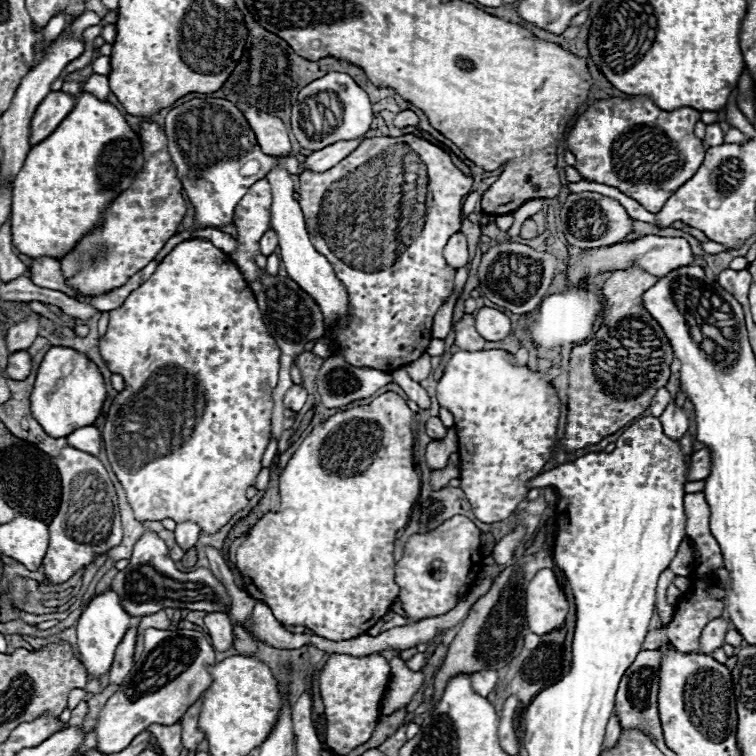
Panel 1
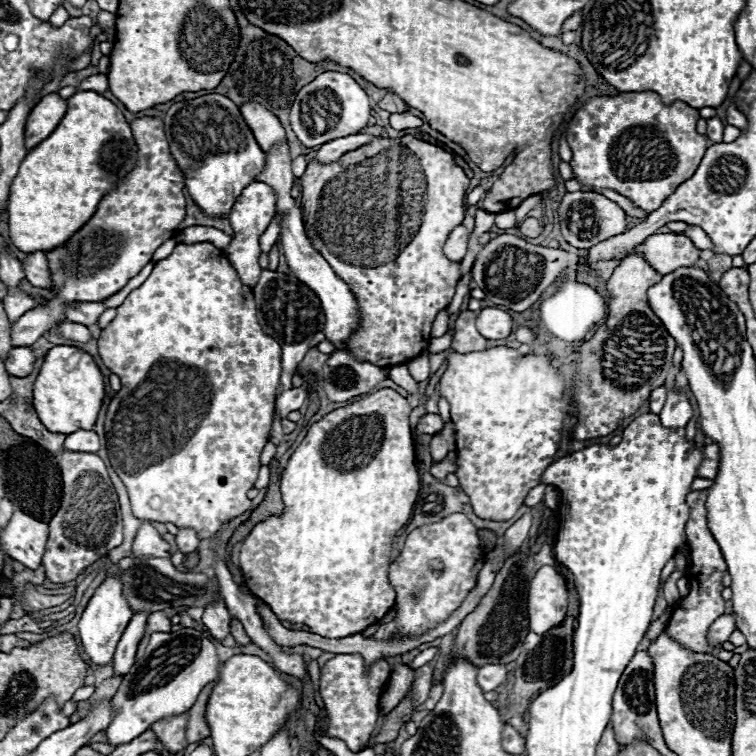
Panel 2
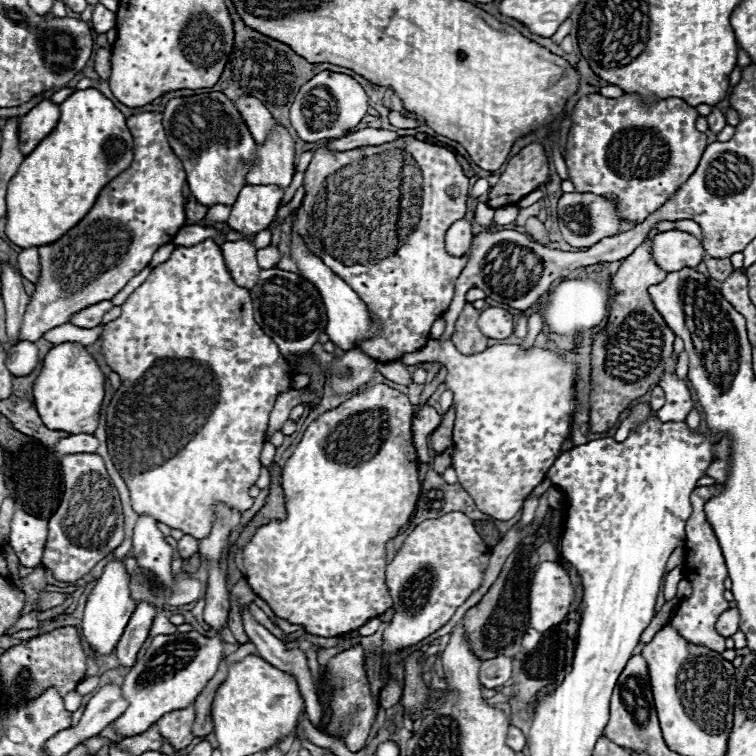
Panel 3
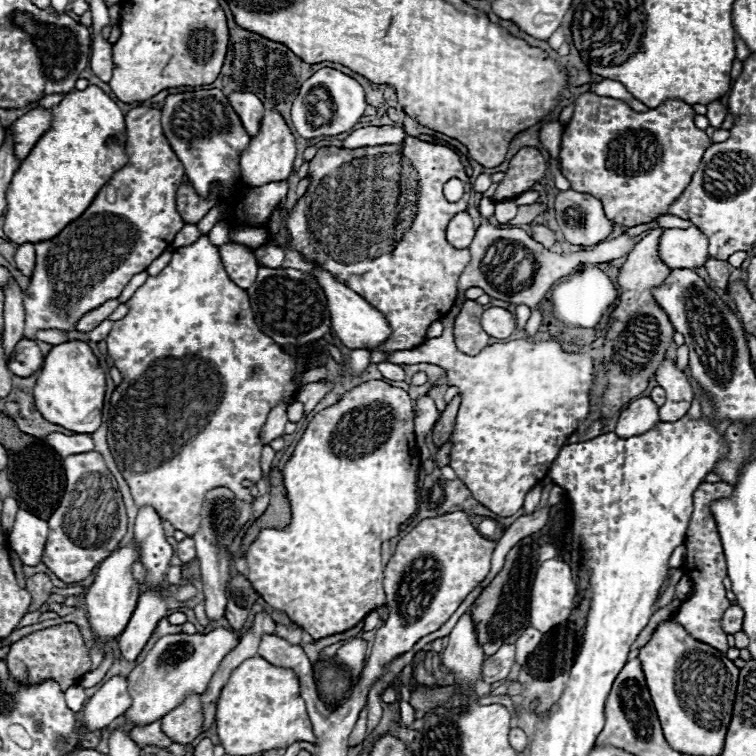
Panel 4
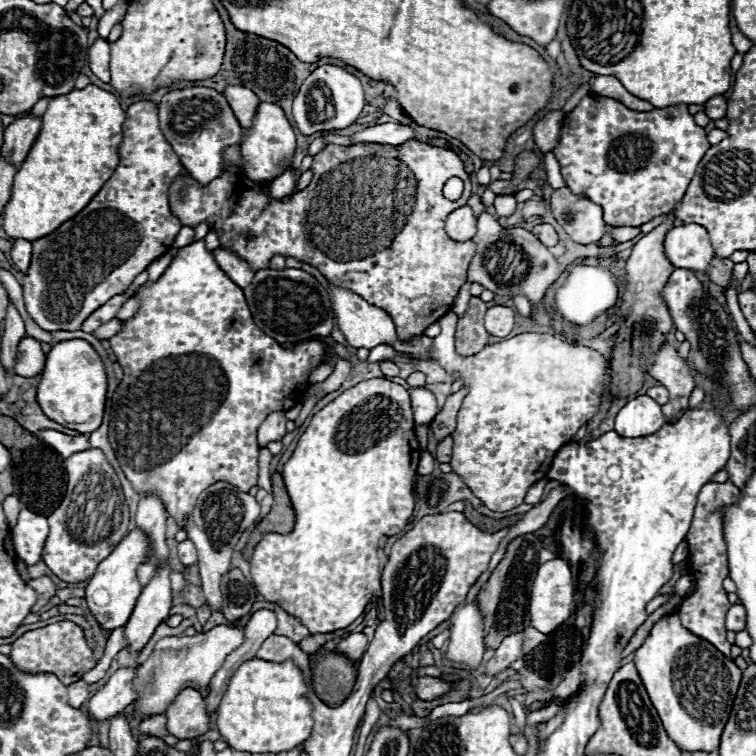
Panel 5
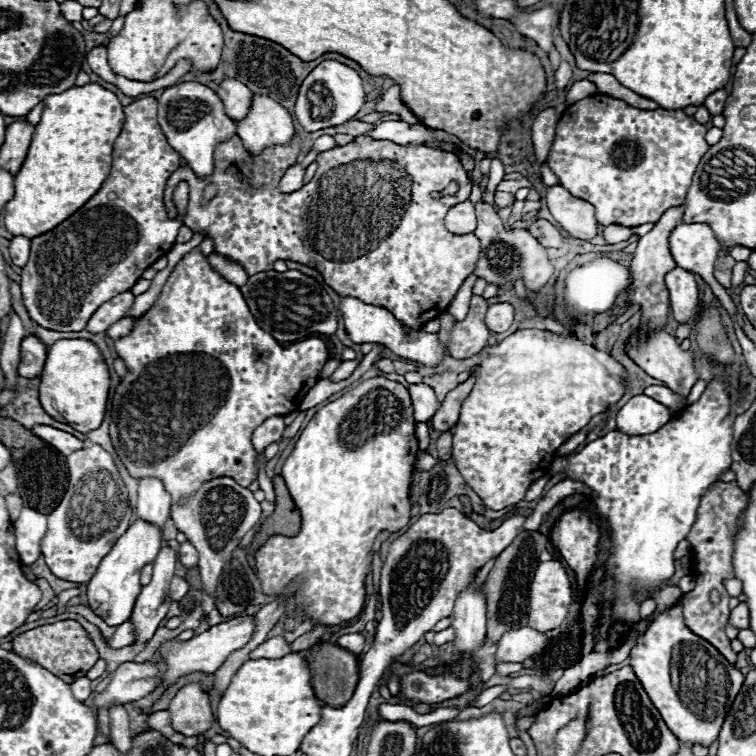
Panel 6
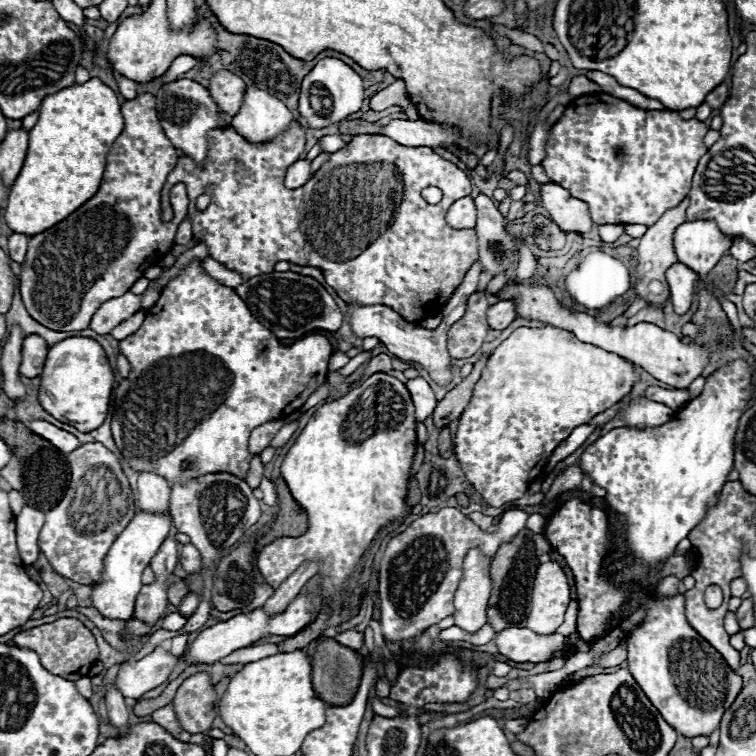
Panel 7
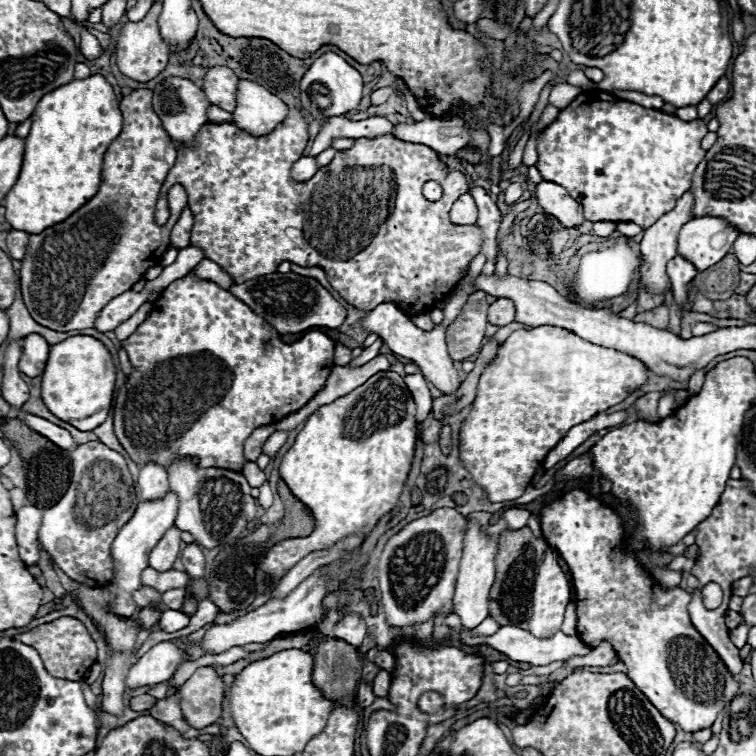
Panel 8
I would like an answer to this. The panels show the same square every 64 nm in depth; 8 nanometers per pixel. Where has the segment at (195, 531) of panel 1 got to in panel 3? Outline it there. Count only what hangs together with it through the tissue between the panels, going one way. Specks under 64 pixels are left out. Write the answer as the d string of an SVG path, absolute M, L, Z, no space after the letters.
M184 534L180 540L178 540L178 554L182 558L190 558L192 554L198 552L198 540L192 538L190 534Z

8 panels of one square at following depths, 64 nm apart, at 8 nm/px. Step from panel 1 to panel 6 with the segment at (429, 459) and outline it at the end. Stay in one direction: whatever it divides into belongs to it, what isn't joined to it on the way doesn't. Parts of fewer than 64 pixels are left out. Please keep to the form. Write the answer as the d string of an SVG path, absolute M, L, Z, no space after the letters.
M468 378L464 384L456 386L452 392L446 394L446 400L442 402L442 406L438 408L438 412L432 416L432 428L440 434L452 430L458 422L458 414L460 414L460 406L466 400L466 396L470 394L474 386L474 378Z

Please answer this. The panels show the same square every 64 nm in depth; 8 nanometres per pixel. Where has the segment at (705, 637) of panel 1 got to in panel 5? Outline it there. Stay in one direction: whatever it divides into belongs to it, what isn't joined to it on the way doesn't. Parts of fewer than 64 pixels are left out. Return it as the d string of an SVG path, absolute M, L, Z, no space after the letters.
M740 604L730 606L728 614L726 614L726 630L730 632L740 632L746 628L746 610Z

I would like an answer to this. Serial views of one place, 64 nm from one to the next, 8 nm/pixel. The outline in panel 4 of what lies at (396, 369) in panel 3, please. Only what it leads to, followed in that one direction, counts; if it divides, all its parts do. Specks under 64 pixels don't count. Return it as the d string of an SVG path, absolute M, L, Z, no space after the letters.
M380 362L378 364L378 370L382 372L384 378L388 380L398 380L398 382L404 382L404 370L400 364L392 364L392 362Z

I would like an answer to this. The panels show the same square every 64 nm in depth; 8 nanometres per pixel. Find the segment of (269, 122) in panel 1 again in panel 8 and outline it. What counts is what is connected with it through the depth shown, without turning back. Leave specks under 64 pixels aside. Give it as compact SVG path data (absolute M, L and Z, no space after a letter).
M214 66L208 70L206 78L204 78L204 94L206 98L220 106L226 112L236 110L236 86L238 86L240 78L236 78L236 74L232 74L232 70L228 70L226 66Z

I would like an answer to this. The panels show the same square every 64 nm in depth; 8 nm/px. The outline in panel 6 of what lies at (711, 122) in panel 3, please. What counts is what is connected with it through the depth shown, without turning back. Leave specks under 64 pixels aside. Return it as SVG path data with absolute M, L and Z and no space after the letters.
M718 90L718 92L714 92L714 94L710 94L708 98L706 98L706 102L704 102L704 106L708 108L708 112L712 114L712 116L720 116L722 114L722 110L724 110L724 102L726 102L726 90Z

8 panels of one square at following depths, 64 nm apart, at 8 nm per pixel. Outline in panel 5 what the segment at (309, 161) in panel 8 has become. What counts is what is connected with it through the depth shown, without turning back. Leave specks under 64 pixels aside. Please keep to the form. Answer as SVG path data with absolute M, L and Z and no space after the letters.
M286 170L282 176L274 178L270 184L268 184L268 196L270 198L286 198L294 186L296 186L296 178L292 174L294 170Z

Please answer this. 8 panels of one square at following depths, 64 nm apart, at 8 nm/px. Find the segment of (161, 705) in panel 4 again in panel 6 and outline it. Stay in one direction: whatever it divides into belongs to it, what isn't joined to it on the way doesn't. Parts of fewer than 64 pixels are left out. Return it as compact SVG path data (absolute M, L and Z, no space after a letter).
M236 616L228 622L222 622L218 626L212 626L210 630L198 634L198 636L192 636L190 640L186 642L178 642L176 638L172 640L164 640L162 646L154 652L154 656L150 658L150 662L160 662L164 660L168 664L168 670L164 672L164 678L160 682L160 686L164 688L164 692L174 686L182 676L188 676L188 674L194 674L194 672L202 672L202 674L214 674L226 660L228 654L232 654L234 650L240 650L250 638L252 638L252 632L256 628L256 622L254 622L254 616Z

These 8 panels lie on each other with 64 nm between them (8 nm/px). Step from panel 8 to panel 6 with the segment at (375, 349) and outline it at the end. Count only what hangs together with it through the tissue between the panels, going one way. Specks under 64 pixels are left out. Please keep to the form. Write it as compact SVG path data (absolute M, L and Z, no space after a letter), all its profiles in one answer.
M344 360L340 362L340 366L336 368L336 372L330 376L330 382L340 382L340 380L346 380L358 366L358 360Z

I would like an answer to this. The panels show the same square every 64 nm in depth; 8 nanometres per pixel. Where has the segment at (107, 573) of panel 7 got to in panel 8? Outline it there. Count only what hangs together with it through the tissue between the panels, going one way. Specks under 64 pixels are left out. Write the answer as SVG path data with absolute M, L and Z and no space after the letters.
M168 492L166 498L162 498L162 500L142 502L142 504L138 504L134 516L124 524L124 528L118 532L116 540L112 542L114 578L102 590L110 592L114 596L114 600L110 602L110 610L114 614L130 618L136 612L136 602L132 600L132 592L136 592L142 586L140 574L148 566L148 554L152 552L152 546L156 546L156 542L160 542L160 538L164 536L164 530L168 530L168 526L174 526L176 510L178 510L178 498L172 492Z

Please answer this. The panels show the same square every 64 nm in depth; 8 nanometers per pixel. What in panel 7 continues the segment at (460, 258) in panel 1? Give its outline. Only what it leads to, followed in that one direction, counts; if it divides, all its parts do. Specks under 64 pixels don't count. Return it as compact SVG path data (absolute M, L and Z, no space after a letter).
M470 196L456 200L448 214L446 214L446 222L456 228L456 230L464 230L464 228L474 228L476 226L476 206L474 200Z

